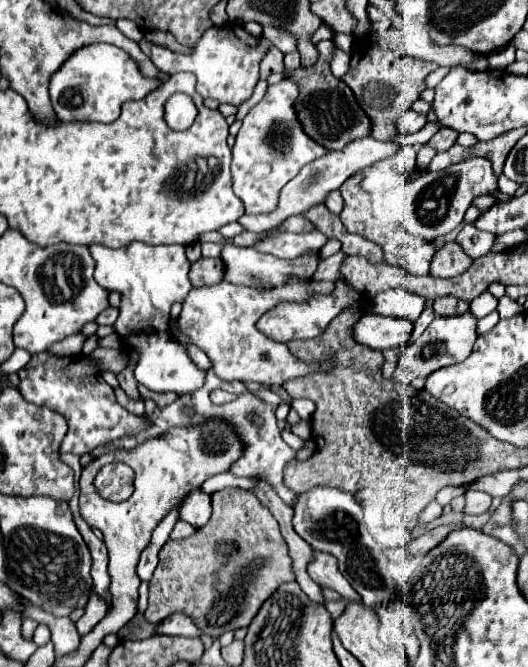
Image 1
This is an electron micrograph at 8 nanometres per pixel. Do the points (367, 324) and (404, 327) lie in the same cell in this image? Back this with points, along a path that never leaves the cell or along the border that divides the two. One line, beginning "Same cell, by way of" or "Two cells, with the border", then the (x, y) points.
Same cell, by way of (386, 325)

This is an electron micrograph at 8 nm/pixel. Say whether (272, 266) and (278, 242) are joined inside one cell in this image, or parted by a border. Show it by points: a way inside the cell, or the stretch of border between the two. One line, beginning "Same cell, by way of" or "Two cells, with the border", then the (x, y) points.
Two cells, with the border (254, 246), (262, 253), (269, 253), (283, 260), (295, 260), (296, 257), (303, 254), (320, 251)

